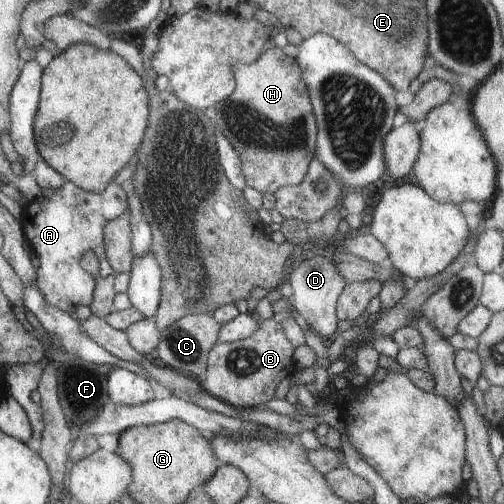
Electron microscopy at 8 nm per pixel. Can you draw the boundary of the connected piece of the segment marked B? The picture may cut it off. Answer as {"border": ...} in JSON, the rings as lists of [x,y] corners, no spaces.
{"border":[[[275,319],[259,320],[259,327],[250,335],[250,338],[240,339],[233,343],[217,342],[208,354],[205,361],[208,372],[206,379],[201,382],[204,392],[212,395],[226,404],[232,404],[237,409],[250,408],[270,400],[276,392],[276,386],[288,376],[296,372],[293,361],[295,346],[285,335],[283,324]]]}

